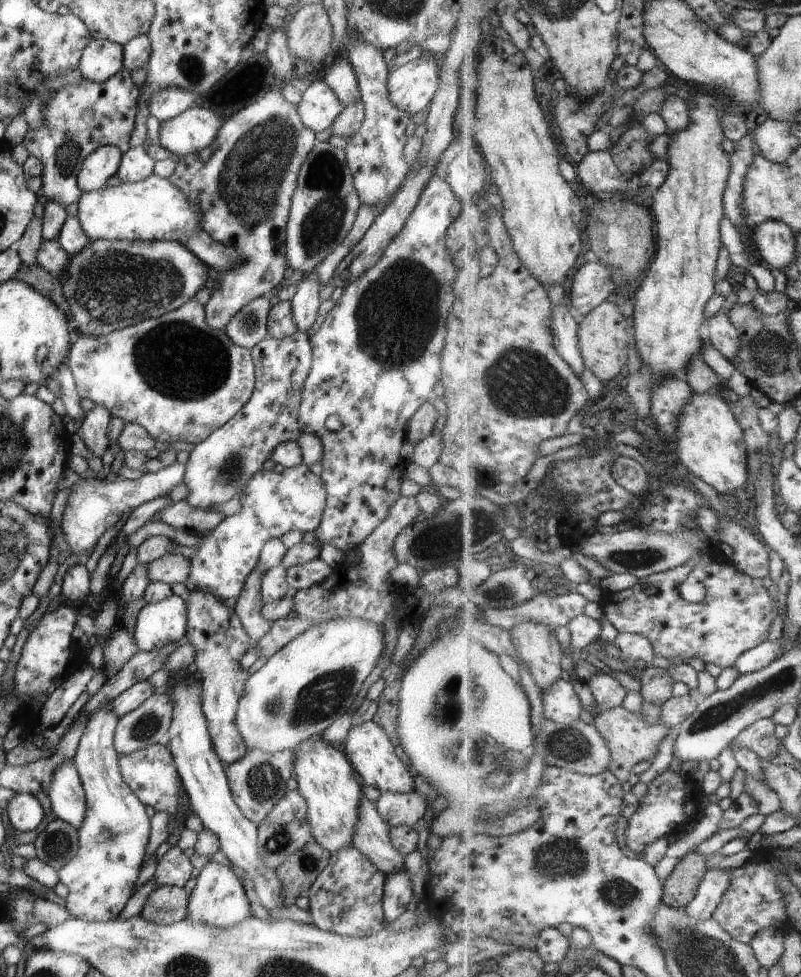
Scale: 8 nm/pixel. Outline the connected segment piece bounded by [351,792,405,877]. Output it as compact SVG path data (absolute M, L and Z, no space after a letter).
M363 796L358 800L358 815L354 824L353 834L351 835L352 846L361 854L364 854L386 877L387 873L395 872L397 869L403 869L403 856L397 852L389 840L389 826L381 820L376 811L375 803Z

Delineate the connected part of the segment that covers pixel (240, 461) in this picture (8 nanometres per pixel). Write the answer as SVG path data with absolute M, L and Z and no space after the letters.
M299 329L278 339L267 334L250 348L250 355L254 364L254 387L249 400L225 424L193 445L184 464L181 483L188 488L188 493L182 501L191 508L209 511L233 497L239 498L250 476L262 468L261 464L270 458L271 451L282 442L295 441L301 433L297 415L303 383L311 364L308 334Z

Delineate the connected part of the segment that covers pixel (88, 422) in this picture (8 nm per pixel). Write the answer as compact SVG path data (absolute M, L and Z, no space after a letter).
M94 405L89 412L85 413L77 431L85 448L99 458L103 456L105 450L108 450L106 426L110 418L109 411L104 406Z

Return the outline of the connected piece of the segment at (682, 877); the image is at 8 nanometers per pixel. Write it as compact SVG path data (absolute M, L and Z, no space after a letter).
M697 851L687 853L674 873L665 880L663 903L675 908L685 907L697 896L701 881L708 872L705 856Z

